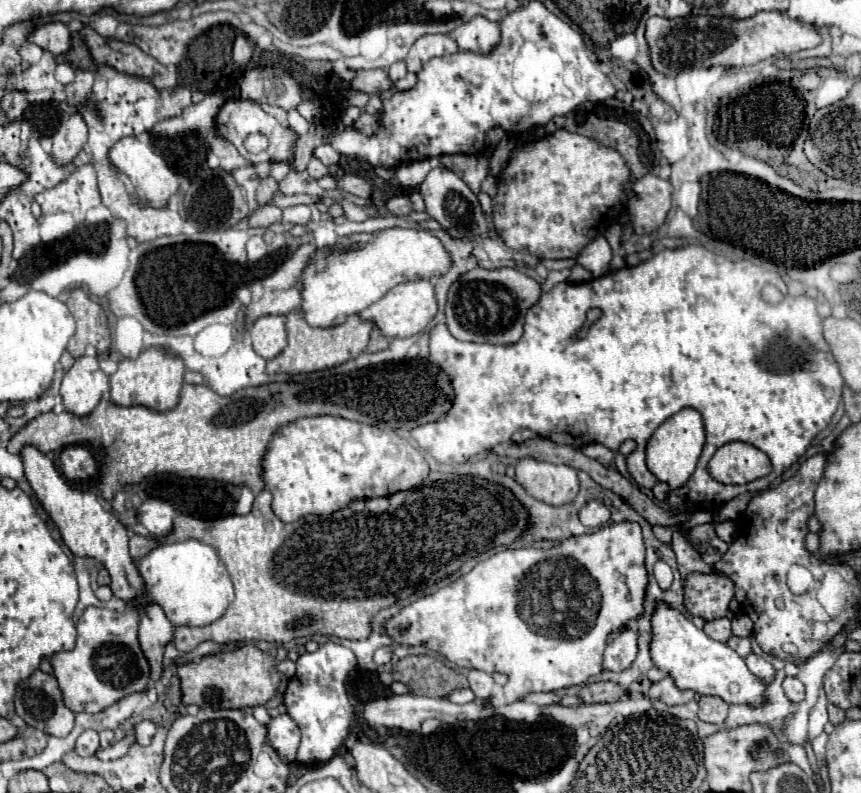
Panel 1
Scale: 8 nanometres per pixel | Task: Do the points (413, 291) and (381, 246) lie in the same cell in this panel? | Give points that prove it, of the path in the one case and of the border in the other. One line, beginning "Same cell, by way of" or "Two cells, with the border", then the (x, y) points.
Two cells, with the border (360, 315), (362, 310), (380, 300), (386, 292), (395, 288), (398, 284), (416, 280), (430, 280)

